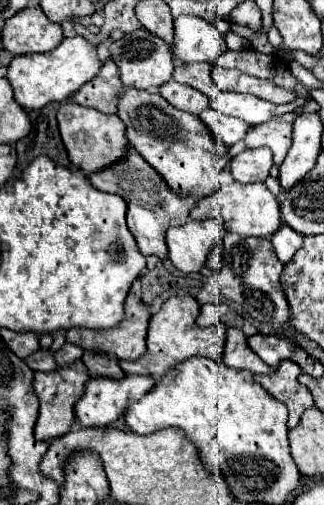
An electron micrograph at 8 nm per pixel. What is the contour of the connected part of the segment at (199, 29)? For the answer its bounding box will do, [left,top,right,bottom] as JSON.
[175,16,225,62]

